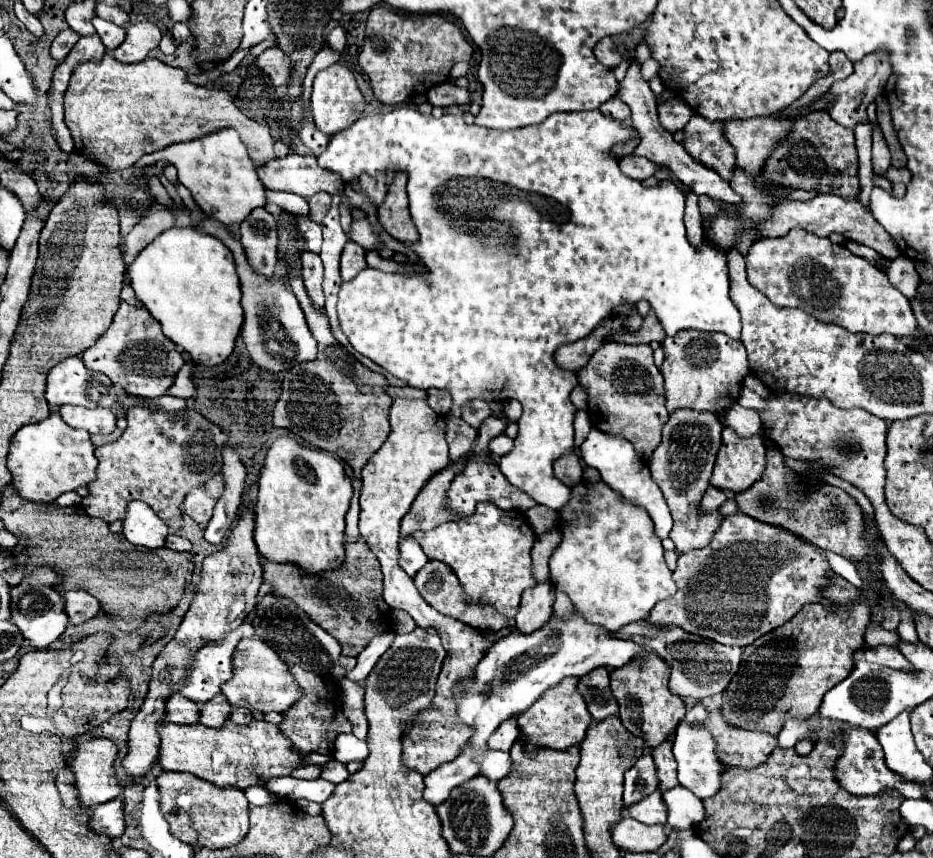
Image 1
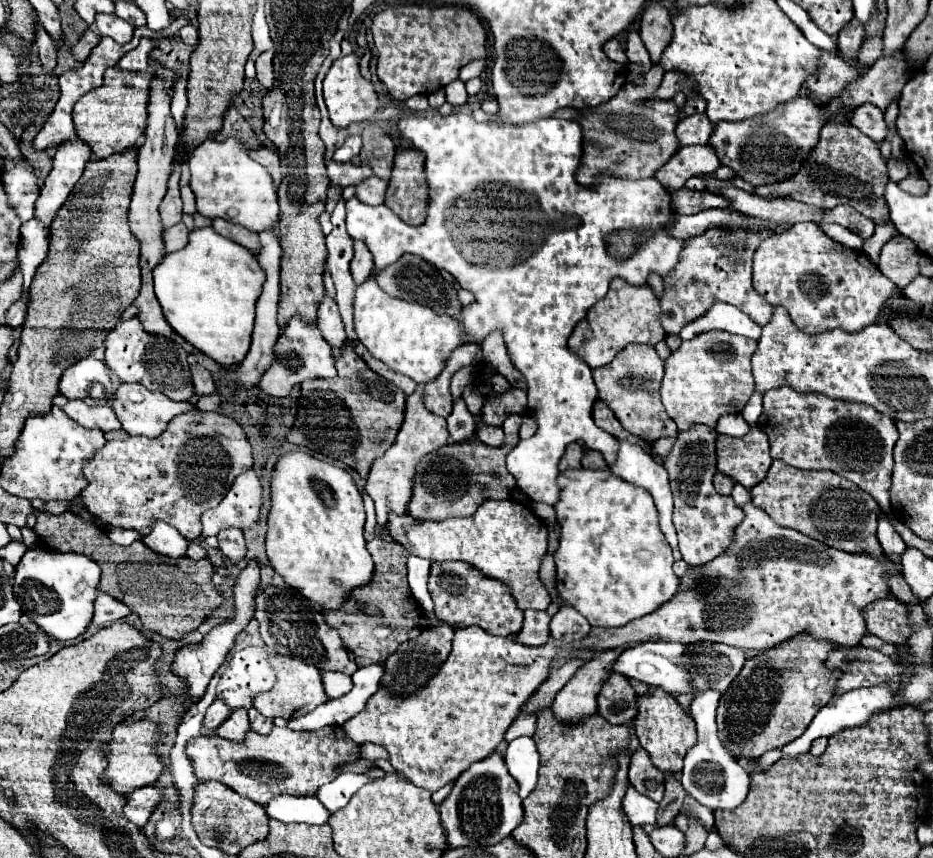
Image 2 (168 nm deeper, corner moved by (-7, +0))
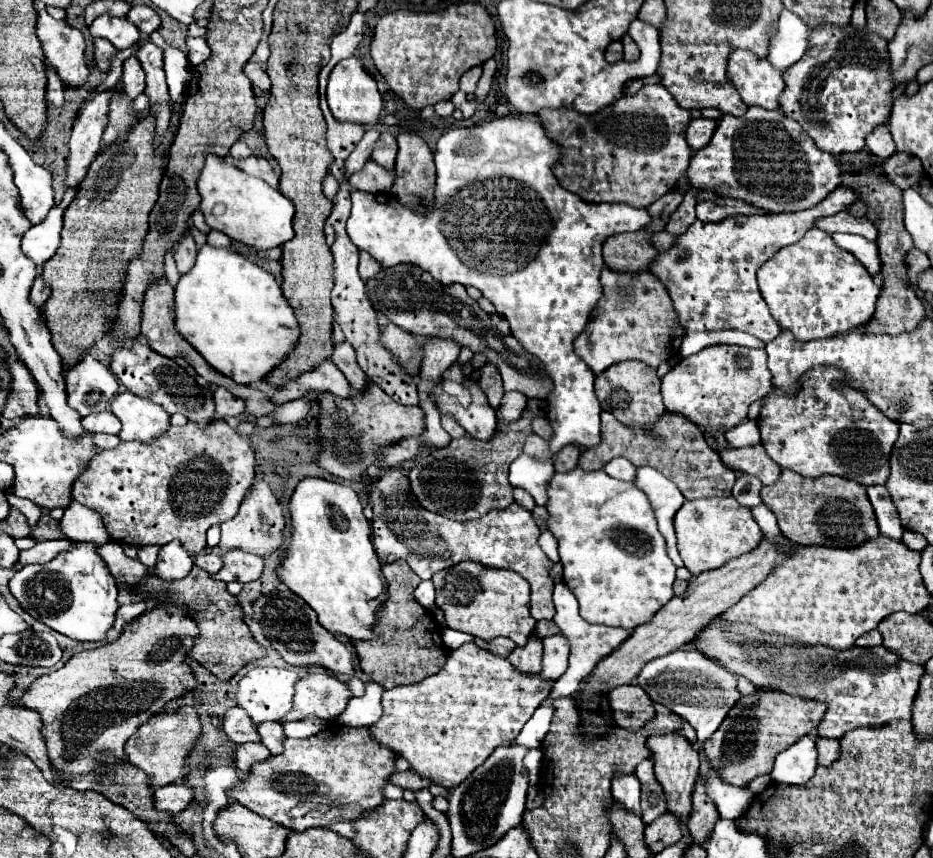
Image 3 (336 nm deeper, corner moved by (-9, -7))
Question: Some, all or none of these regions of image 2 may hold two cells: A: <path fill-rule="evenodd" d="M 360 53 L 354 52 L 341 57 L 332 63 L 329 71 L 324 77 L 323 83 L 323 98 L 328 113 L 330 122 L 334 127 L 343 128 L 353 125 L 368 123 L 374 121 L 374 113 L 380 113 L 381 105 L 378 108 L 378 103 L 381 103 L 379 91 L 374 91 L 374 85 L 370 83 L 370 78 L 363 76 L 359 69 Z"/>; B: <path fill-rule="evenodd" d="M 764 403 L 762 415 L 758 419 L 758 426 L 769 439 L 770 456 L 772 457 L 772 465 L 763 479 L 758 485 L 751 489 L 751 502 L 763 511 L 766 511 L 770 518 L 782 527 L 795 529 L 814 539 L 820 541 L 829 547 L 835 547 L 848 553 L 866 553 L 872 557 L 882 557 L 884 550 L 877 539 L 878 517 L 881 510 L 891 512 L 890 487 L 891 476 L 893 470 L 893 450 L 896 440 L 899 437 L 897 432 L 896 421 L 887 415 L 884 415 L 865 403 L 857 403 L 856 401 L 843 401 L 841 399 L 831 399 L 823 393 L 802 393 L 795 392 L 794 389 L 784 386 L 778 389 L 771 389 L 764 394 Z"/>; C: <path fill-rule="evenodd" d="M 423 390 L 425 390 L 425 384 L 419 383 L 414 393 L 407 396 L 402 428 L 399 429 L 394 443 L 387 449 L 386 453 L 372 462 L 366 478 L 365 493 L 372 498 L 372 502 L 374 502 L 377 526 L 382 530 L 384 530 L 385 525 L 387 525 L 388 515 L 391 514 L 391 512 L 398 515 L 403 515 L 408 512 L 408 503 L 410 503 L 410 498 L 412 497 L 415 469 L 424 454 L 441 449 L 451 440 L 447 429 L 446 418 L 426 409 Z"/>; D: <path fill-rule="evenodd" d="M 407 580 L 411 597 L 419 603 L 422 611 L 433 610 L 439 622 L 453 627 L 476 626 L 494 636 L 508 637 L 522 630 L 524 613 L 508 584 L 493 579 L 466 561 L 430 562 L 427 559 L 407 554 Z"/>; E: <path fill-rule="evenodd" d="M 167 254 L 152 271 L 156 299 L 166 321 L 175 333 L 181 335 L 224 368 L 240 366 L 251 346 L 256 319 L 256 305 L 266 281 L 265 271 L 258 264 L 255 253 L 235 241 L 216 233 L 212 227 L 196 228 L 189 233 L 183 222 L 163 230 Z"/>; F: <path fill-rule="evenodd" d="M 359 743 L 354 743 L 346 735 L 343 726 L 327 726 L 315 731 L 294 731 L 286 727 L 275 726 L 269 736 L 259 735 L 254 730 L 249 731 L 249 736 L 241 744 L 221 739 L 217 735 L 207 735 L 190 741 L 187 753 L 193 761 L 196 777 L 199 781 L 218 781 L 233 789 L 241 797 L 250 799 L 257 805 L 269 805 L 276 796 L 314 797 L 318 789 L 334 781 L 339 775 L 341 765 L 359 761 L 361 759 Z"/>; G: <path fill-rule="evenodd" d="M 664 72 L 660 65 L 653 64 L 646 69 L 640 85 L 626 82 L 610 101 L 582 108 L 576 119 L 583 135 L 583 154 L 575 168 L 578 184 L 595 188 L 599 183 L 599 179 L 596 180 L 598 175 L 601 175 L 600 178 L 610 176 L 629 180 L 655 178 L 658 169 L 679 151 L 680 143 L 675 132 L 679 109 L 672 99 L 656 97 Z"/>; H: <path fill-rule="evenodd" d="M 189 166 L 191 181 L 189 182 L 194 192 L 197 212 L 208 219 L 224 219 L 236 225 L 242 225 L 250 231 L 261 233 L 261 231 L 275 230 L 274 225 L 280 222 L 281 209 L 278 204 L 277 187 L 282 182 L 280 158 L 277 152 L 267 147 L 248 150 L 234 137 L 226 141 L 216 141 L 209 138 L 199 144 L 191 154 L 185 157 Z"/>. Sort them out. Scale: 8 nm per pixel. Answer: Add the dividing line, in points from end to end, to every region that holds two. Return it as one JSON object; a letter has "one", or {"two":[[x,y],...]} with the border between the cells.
{"A":"one","B":{"two":[[773,460],[778,458],[802,469],[827,469],[836,472],[867,492],[880,510]]},"C":"one","D":{"two":[[431,562],[426,588],[429,592],[433,609]]},"E":{"two":[[189,233],[187,243],[183,248],[167,253]]},"F":"one","G":"one","H":{"two":[[249,150],[249,155],[266,169],[270,180],[276,187]]}}

